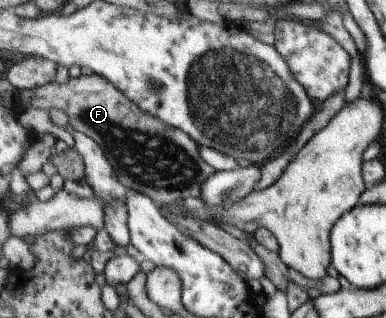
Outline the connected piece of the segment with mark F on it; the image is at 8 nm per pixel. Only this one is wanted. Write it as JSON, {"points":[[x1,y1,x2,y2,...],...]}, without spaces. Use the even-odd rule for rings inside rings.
{"points":[[100,74,81,75,72,78,72,81,64,85,58,85,54,81,36,89,24,90,20,92,20,98,27,108,36,107,36,109,46,111,55,108,65,112,73,129,86,133,88,137,99,143,100,147,103,147,104,155,114,167,118,179,126,187,146,193,159,207,172,205,178,201,199,201,203,196,203,186,217,173,217,170,202,158,201,147,190,135,186,135,180,129,167,126,158,116,140,109,140,106,124,94,123,90,119,90,116,85]]}

